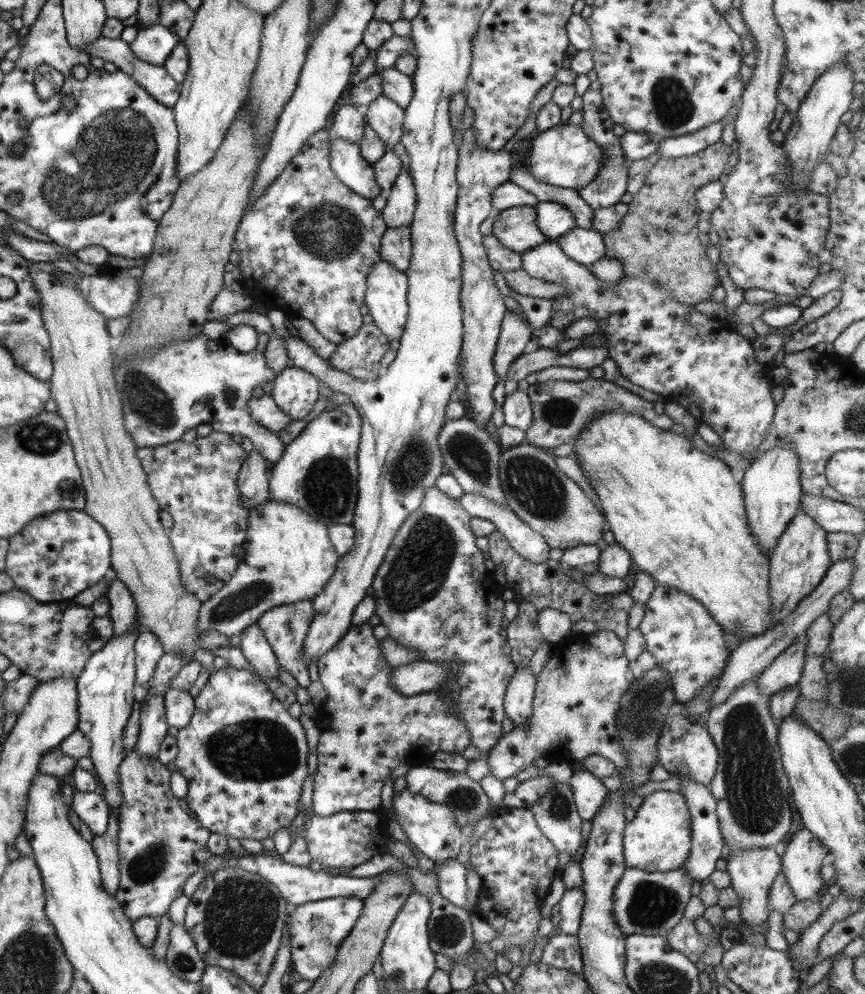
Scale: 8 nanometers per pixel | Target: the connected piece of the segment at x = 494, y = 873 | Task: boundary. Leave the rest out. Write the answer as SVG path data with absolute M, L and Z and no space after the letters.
M501 805L490 817L492 823L483 836L470 847L467 862L481 879L475 912L480 914L483 922L495 928L495 938L487 942L487 946L493 954L503 956L505 947L515 945L521 948L527 941L538 938L540 908L548 895L553 879L558 875L556 871L558 850L541 834L529 809L509 808Z

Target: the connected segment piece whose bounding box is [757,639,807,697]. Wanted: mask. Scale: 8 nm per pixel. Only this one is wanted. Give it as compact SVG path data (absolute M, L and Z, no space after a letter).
M806 640L793 641L785 647L757 676L760 691L770 697L772 694L795 687L802 676Z

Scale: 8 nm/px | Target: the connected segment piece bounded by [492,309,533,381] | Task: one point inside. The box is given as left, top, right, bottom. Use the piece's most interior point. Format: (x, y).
(514, 333)

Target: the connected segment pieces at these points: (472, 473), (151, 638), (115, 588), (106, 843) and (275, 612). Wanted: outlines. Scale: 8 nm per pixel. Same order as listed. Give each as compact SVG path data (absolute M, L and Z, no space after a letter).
M459 418L455 421L445 420L437 441L441 460L448 468L448 474L455 478L464 493L477 493L494 503L504 503L504 496L498 481L499 460L503 450L498 447L499 444L492 430L486 432L486 430L479 429L473 420L467 418Z
M146 627L141 628L136 634L133 650L135 655L134 684L145 686L153 677L157 661L164 652L156 636Z
M112 571L106 578L108 587L105 596L110 604L108 617L112 622L114 636L121 636L136 626L135 603L124 584L116 579L116 575Z
M110 816L106 831L103 834L94 835L89 843L97 857L101 887L109 897L114 897L119 884L118 817Z
M300 600L293 604L270 608L263 612L255 622L260 632L263 633L268 645L272 648L278 666L289 673L296 680L296 684L303 688L309 686L310 681L307 665L300 658L300 650L302 649L302 638L305 636L311 622L312 612L311 601Z

